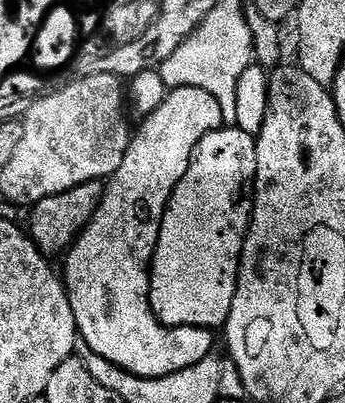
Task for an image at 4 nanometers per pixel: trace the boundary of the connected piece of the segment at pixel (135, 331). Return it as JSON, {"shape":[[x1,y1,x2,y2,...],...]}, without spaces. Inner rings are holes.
{"shape":[[180,87,179,89,169,90,166,94,166,101,160,103,160,107,156,107,156,111,149,113,141,124,142,126,139,129,137,126,136,132,130,138,130,146,124,155,124,163,120,163,118,170,105,182,106,194,98,202,98,210,95,211,94,218,86,224,85,231,78,236,77,241,70,246,68,252,65,254,66,273,64,272,64,284,66,293,70,296,70,302,72,303,72,315,76,315,79,338,84,343,86,341,87,345,92,349,90,351,95,356,103,357,104,360,111,361,113,365,137,377,163,377,164,375,172,375,176,371,184,371,188,367,200,363,215,352,215,330,205,329,199,325,168,326,159,321,158,316,154,314,153,307,150,305,150,267,154,264,154,252,160,239,162,220,166,214,166,209,170,206,170,200,180,183,180,179,184,179,184,175,188,171,190,160,200,143,200,139,204,139,204,135,208,135,212,131,223,128,224,122,222,120,222,112,220,111,220,103,216,103,216,99,212,99,212,95,208,95,208,91,200,91,200,87]]}

